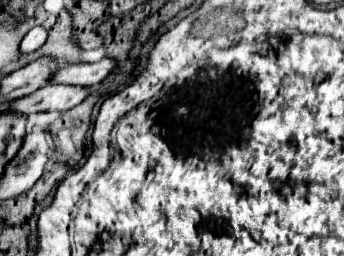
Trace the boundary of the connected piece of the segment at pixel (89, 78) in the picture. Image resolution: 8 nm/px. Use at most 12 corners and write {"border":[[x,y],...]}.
{"border":[[74,62],[58,68],[52,82],[94,86],[118,68],[106,62]]}

